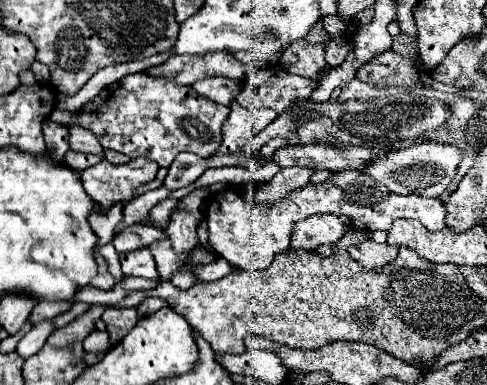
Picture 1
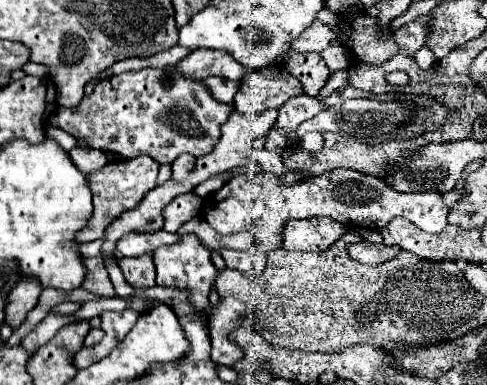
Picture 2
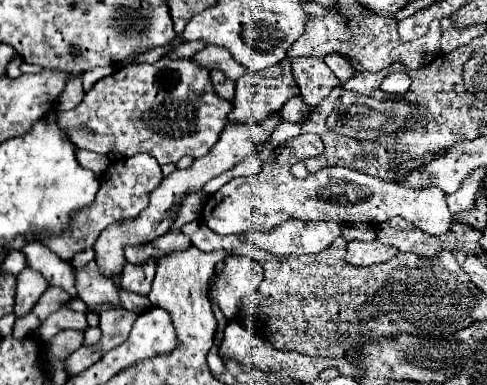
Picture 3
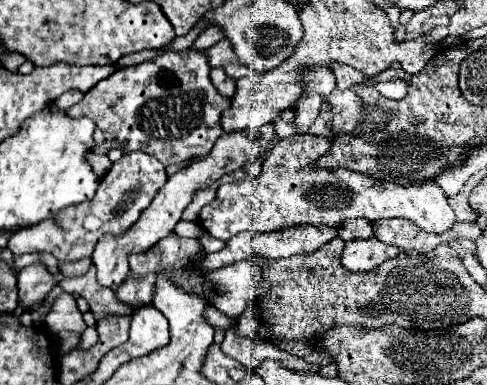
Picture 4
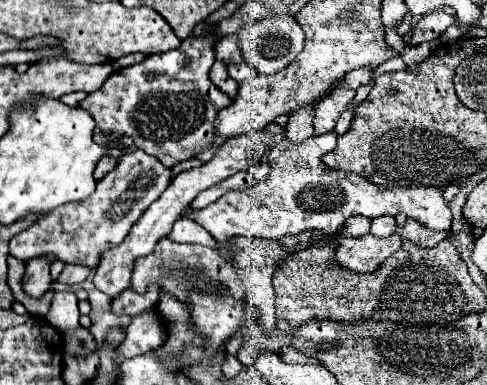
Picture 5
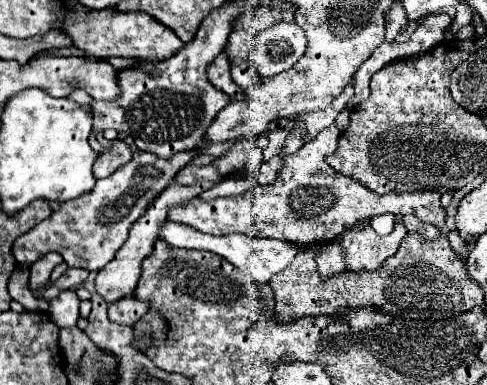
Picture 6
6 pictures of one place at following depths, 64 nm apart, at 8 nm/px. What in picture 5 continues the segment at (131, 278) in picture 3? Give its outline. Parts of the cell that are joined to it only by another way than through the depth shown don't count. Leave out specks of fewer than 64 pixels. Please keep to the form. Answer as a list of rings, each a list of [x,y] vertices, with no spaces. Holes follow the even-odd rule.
[[[156,284],[152,288],[148,288],[146,294],[138,294],[134,290],[122,292],[112,300],[112,311],[117,315],[126,314],[131,318],[138,316],[144,310],[152,310],[156,306],[158,292],[160,292],[160,288],[156,288]]]

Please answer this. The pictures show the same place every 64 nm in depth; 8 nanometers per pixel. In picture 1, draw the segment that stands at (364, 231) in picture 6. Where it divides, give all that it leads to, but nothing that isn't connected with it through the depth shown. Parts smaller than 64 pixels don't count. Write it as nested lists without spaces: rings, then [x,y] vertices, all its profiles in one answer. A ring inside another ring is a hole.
[[[366,240],[362,244],[350,246],[348,252],[366,270],[380,270],[382,266],[390,264],[396,258],[396,254],[398,254],[398,250],[394,246],[390,246],[390,244],[378,244],[374,240]]]

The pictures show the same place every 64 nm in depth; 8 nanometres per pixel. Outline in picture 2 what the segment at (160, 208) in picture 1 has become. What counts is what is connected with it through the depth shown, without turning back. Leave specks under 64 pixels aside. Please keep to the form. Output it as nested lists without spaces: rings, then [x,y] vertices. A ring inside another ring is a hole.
[[[194,192],[182,194],[176,200],[172,200],[168,204],[168,208],[164,210],[164,220],[166,220],[164,222],[164,230],[178,232],[178,228],[184,222],[196,218],[198,214],[200,214],[200,198]]]

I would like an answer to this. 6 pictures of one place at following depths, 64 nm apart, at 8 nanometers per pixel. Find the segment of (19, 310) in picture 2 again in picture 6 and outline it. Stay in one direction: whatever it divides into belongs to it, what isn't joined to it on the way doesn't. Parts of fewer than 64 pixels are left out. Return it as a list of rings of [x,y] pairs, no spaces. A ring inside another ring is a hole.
[[[50,252],[50,254],[42,256],[38,262],[34,262],[30,266],[30,288],[36,290],[38,286],[44,286],[48,282],[48,278],[50,278],[50,272],[60,262],[62,262],[62,256],[58,252]]]

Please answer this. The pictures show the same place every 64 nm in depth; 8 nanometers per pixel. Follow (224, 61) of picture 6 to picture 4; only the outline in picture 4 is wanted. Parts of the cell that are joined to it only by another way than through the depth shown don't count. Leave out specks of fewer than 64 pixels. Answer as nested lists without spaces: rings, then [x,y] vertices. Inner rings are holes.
[[[212,68],[212,70],[210,70],[210,80],[212,80],[212,84],[218,88],[218,92],[220,92],[222,96],[228,96],[228,98],[234,96],[234,92],[236,92],[236,82],[234,82],[230,76],[226,76],[226,72],[224,72],[222,68]]]

